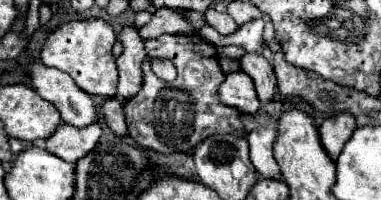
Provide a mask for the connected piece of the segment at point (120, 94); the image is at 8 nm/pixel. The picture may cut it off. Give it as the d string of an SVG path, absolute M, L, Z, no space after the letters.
M122 26L116 40L124 46L124 52L116 59L118 69L117 97L120 100L132 98L142 84L142 62L146 60L144 38L136 26Z

